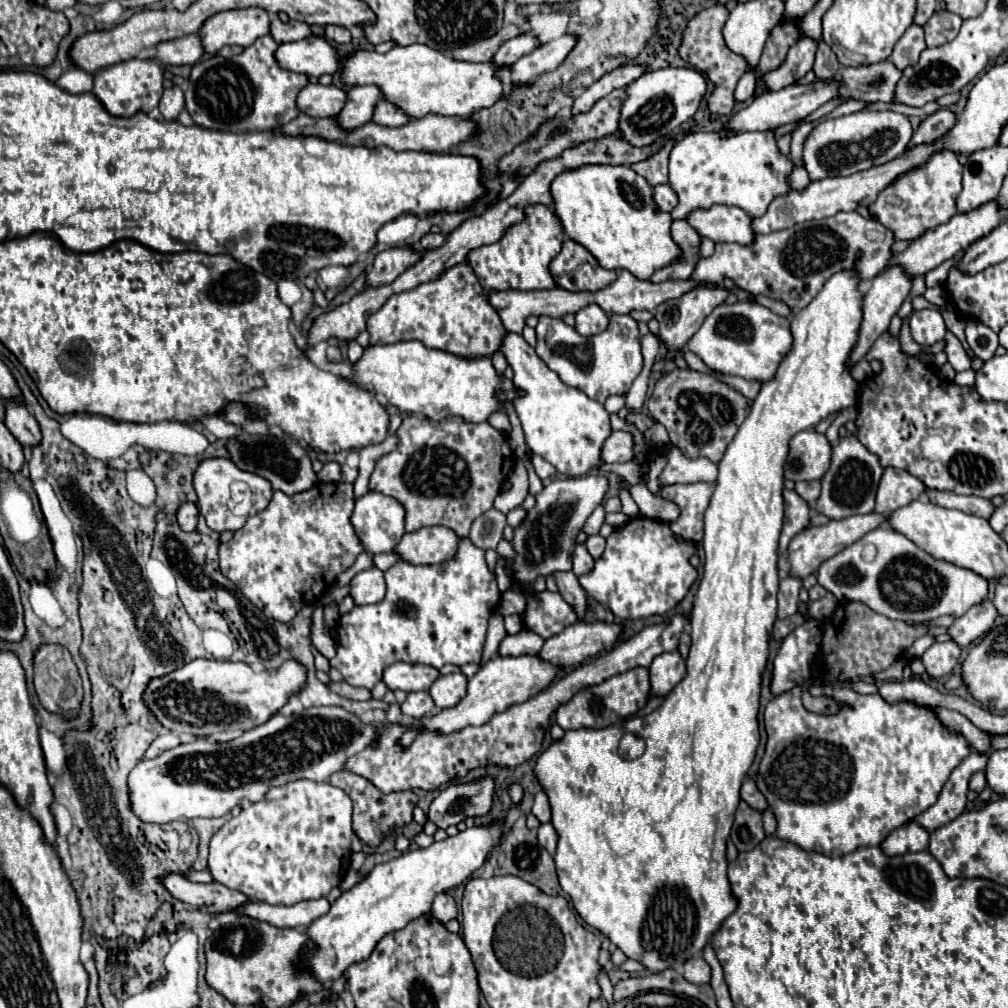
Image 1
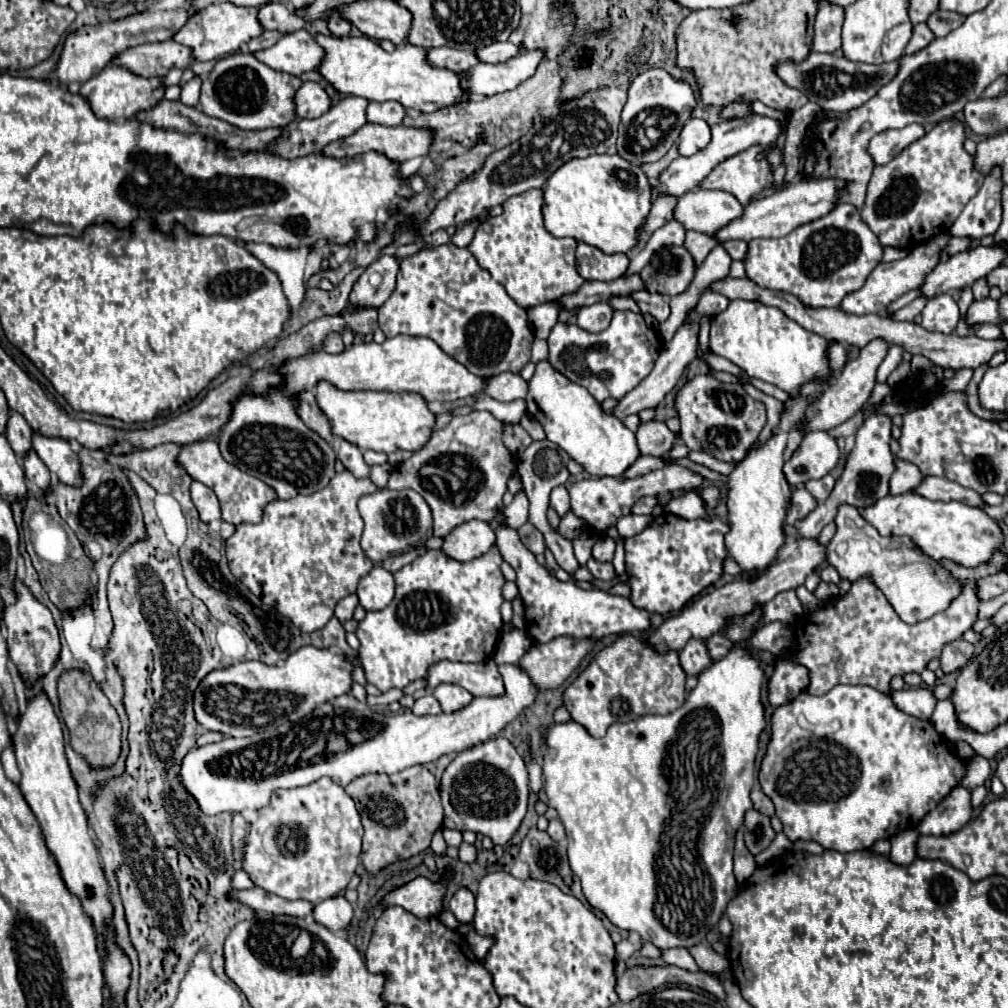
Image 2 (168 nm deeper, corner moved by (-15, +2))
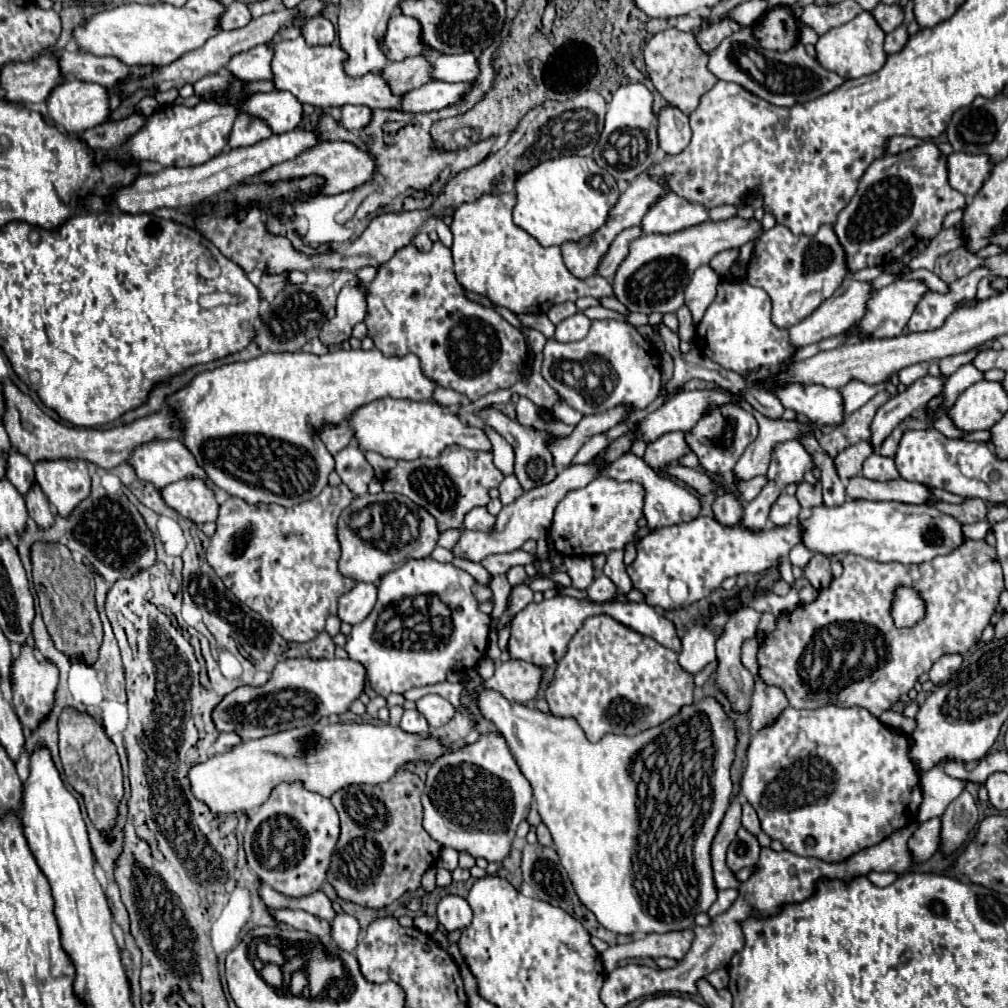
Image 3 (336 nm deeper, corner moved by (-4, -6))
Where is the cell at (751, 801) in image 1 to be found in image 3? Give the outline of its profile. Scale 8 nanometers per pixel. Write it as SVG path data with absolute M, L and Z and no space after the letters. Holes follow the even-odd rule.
M746 802L742 808L742 828L746 828L750 834L758 834L760 832L760 822L756 816L756 810Z

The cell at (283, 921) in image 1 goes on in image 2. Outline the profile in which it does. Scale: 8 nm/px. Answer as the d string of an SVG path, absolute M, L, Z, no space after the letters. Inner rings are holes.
M333 896L317 902L313 906L313 918L315 922L323 924L331 932L345 930L353 920L353 908L345 900L345 896Z

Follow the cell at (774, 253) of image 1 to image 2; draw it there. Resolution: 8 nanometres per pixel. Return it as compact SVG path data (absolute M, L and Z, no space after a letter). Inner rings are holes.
M839 204L831 214L799 226L783 238L755 238L743 258L747 278L761 288L783 290L807 306L839 306L841 300L863 288L869 274L883 262L883 244L863 222L859 208Z

